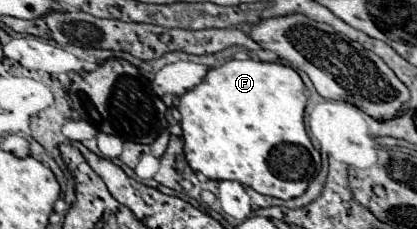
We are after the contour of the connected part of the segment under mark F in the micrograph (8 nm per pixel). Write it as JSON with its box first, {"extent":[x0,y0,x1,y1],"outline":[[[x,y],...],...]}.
{"extent":[177,60,321,200],"outline":[[[227,60],[219,68],[211,68],[205,80],[181,96],[177,110],[181,112],[181,128],[185,142],[185,158],[195,172],[211,180],[237,180],[251,186],[259,194],[291,200],[301,196],[315,174],[321,170],[319,150],[313,148],[305,132],[305,86],[299,74],[285,64],[257,60]]]}

